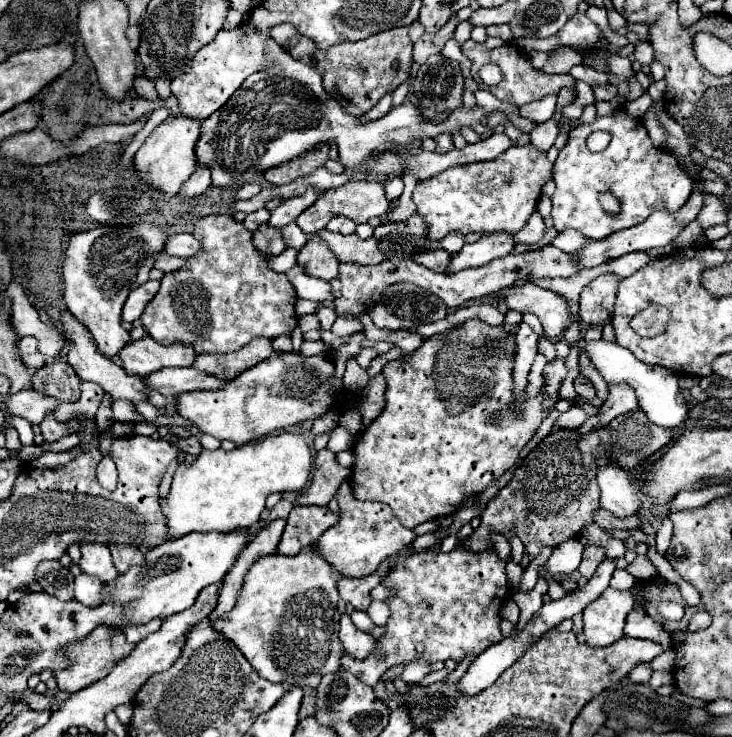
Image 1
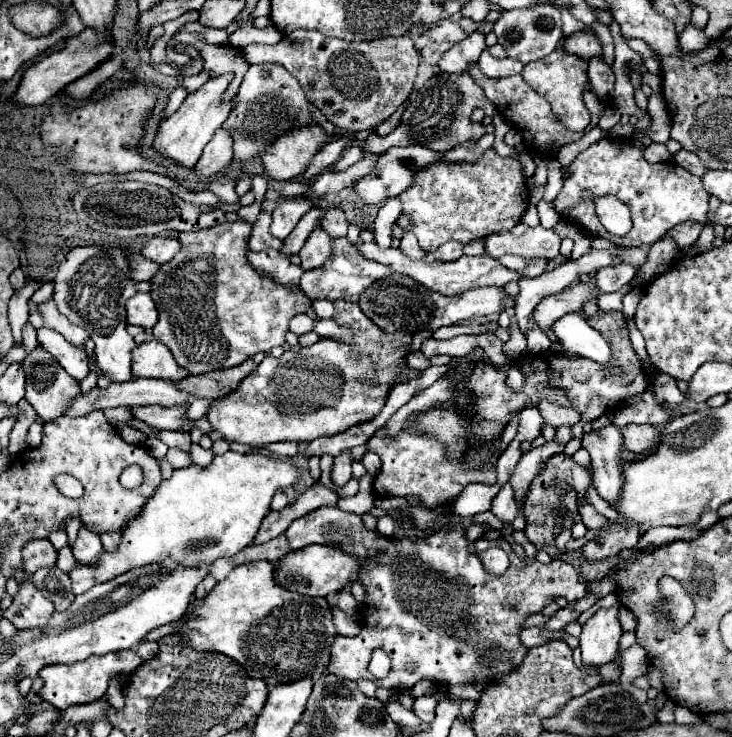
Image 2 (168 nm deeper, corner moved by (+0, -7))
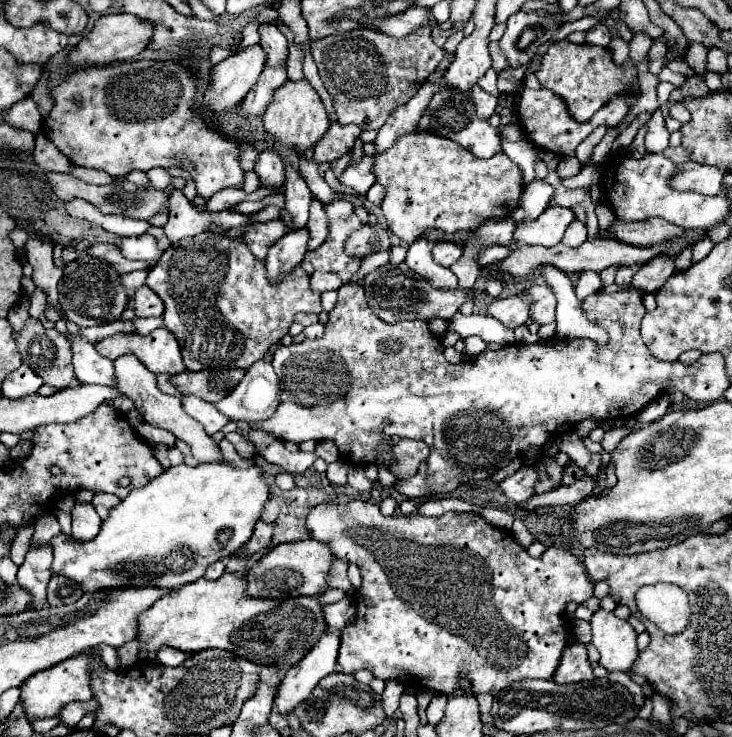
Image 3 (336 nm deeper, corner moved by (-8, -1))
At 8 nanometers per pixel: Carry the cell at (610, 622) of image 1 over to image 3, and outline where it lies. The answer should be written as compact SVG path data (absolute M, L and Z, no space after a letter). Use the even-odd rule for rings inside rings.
M599 609L591 617L591 629L593 629L593 645L597 647L601 659L599 665L607 671L623 671L627 673L637 655L637 633L631 629L631 625L613 613Z

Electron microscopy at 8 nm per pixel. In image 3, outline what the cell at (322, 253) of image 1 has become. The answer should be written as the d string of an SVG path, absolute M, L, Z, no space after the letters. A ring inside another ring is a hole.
M311 201L311 209L309 209L309 221L305 225L309 229L309 249L317 249L329 235L329 227L327 227L327 215L323 211L321 201Z

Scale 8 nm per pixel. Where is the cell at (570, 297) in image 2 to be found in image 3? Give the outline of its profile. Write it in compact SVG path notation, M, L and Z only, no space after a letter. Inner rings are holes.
M531 285L529 289L523 289L523 295L531 303L529 307L531 321L539 325L555 321L555 295L547 285Z

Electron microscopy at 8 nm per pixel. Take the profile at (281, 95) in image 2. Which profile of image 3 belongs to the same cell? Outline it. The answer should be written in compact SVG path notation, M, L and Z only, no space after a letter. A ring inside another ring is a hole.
M267 23L263 25L263 29L259 29L259 35L261 35L261 47L265 49L267 53L267 65L269 67L275 67L279 65L285 57L287 57L287 39L285 35L279 31L279 27L275 23Z

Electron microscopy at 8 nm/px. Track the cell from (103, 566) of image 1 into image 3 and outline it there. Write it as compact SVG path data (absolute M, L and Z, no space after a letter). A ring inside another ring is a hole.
M75 503L73 511L73 537L77 541L93 539L101 529L101 517L91 503Z

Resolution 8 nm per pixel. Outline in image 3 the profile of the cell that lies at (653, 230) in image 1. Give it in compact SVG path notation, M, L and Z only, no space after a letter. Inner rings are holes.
M507 297L507 299L495 299L487 307L487 315L497 319L507 329L515 329L523 325L529 319L529 305L523 297Z

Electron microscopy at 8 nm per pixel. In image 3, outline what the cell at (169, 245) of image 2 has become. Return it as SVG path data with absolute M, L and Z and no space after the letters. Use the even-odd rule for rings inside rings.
M147 233L139 235L139 237L121 237L115 245L123 253L123 257L129 257L129 259L157 263L157 259L161 257L161 249L157 245L157 239L149 237Z

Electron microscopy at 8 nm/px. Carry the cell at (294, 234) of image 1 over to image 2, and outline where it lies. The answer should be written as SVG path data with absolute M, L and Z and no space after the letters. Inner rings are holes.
M303 197L285 201L273 211L273 223L271 223L271 235L285 241L297 221L311 209L311 203L307 203Z

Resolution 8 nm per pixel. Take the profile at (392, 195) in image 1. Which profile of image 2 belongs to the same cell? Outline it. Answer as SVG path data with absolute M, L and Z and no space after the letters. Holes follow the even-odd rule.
M399 197L387 199L387 203L383 203L383 207L379 209L379 213L375 217L375 241L379 243L379 247L391 245L391 227L399 215L401 215Z

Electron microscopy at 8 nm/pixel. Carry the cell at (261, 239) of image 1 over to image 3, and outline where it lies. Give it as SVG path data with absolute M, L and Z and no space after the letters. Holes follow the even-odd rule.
M273 219L273 221L265 221L265 223L255 223L255 229L249 229L245 235L243 235L243 241L249 245L251 253L263 261L269 247L279 241L283 235L287 233L285 225L281 219Z

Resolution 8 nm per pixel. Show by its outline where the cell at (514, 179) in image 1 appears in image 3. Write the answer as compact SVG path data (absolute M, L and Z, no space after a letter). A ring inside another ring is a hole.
M405 133L403 137L399 137L399 141L395 141L391 149L373 157L371 171L375 175L375 181L385 187L385 201L381 209L387 225L405 243L415 241L429 227L439 227L445 233L455 233L463 229L473 229L487 219L511 217L523 193L521 169L511 159L507 159L505 153L497 153L491 159L479 159L455 141L449 141L447 137L435 137L433 133Z

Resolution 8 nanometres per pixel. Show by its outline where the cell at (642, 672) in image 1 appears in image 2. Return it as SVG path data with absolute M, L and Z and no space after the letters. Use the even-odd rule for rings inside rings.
M635 643L631 649L627 649L623 653L623 667L621 667L621 679L619 685L623 689L627 689L637 701L647 701L647 691L641 691L633 685L633 681L641 675L645 675L649 669L649 659L647 659L647 651Z

